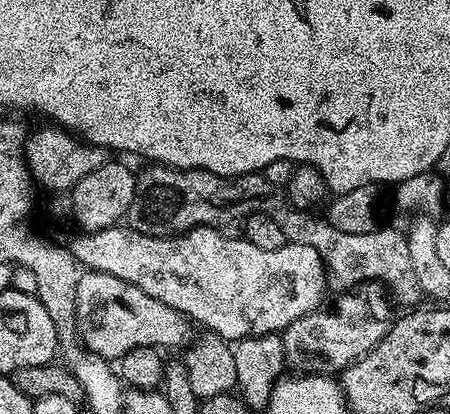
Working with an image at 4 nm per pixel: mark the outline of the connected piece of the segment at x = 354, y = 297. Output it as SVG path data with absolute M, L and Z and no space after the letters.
M375 281L337 294L335 299L336 311L310 311L284 328L284 362L293 372L339 373L372 349L394 322L389 292Z

